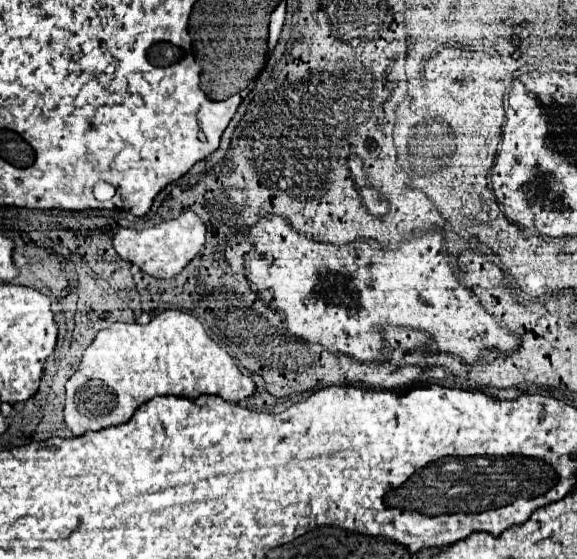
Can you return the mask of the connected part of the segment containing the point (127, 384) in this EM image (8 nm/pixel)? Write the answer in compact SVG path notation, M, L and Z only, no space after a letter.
M166 309L148 325L112 323L86 349L80 367L66 383L64 421L74 435L128 423L134 411L156 395L174 395L196 401L200 395L218 395L238 403L254 393L252 377L240 373L234 359L208 337L206 329L188 311Z

